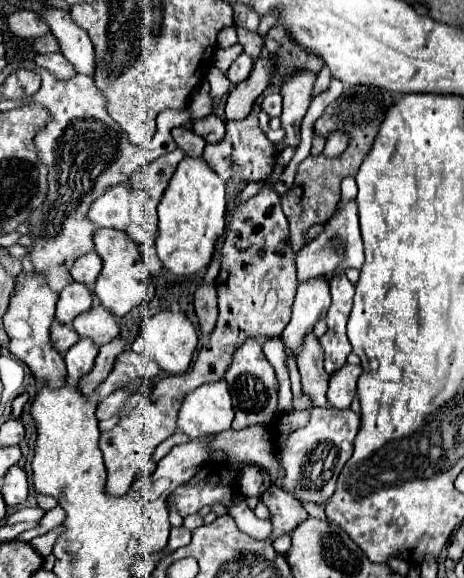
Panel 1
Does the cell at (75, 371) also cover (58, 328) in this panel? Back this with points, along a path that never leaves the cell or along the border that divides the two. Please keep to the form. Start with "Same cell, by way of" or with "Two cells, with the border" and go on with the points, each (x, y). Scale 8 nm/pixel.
Two cells, with the border (63, 356), (71, 347), (73, 347), (73, 345), (75, 345), (75, 343), (77, 343), (77, 341), (79, 341), (80, 338)

